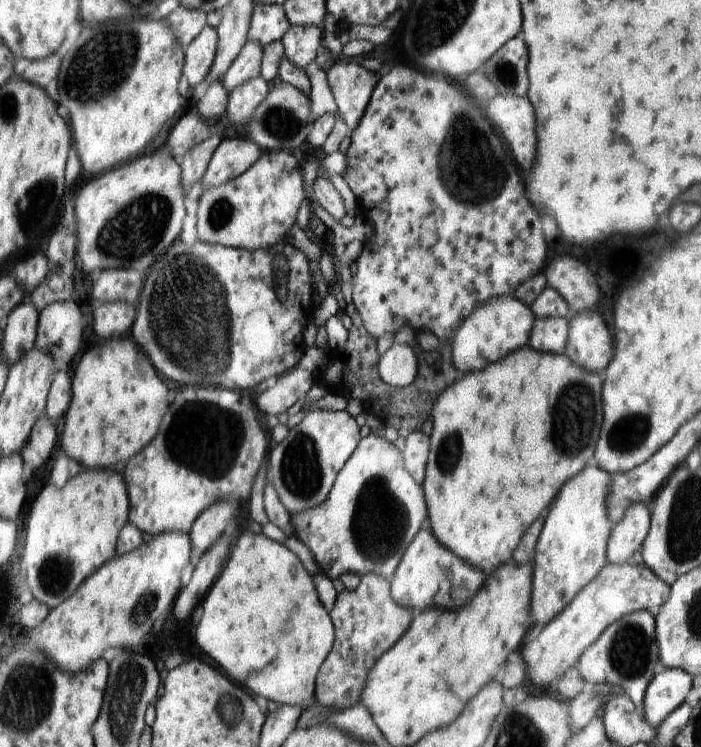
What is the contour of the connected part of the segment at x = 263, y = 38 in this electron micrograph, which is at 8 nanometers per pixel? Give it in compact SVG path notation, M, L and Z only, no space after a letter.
M256 3L251 17L248 39L262 48L281 41L292 28L285 8L277 3Z

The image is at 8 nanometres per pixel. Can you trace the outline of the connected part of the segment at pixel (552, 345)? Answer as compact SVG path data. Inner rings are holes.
M536 316L528 345L539 352L565 353L567 331L568 319L564 317Z

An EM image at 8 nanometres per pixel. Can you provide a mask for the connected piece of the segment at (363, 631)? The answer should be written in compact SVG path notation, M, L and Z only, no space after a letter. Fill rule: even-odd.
M377 573L360 576L359 586L354 590L345 588L337 594L334 608L330 610L336 641L317 673L316 702L336 710L357 706L370 670L407 632L414 612L414 608L403 606L392 598L390 583Z

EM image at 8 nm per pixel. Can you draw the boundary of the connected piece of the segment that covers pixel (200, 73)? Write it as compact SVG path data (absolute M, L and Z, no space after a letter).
M206 26L192 43L186 47L185 76L191 91L195 93L196 84L204 82L212 72L217 57L217 30Z

